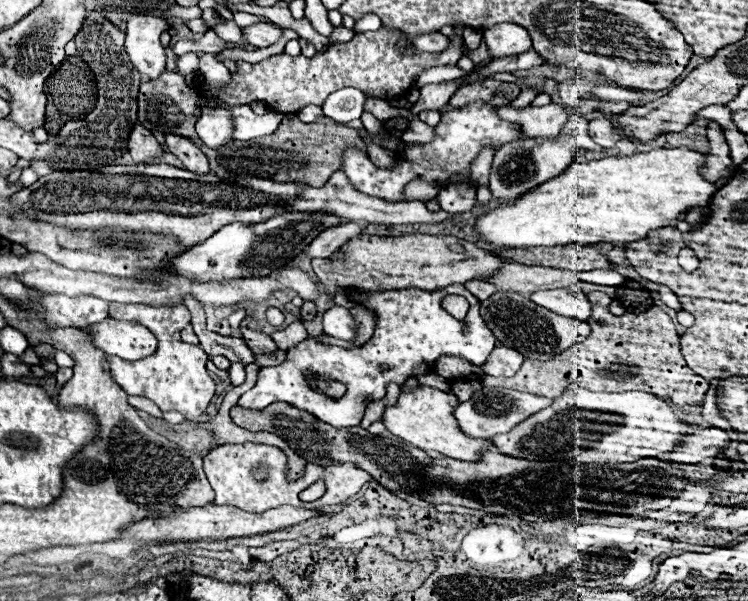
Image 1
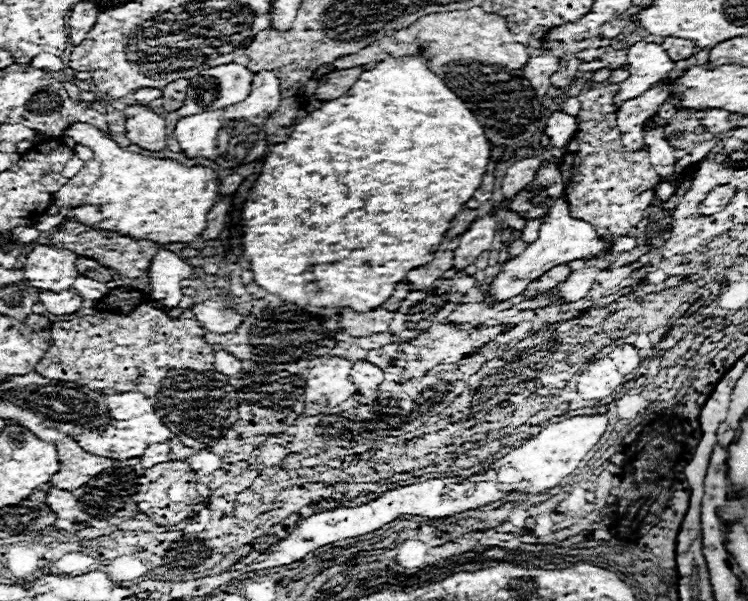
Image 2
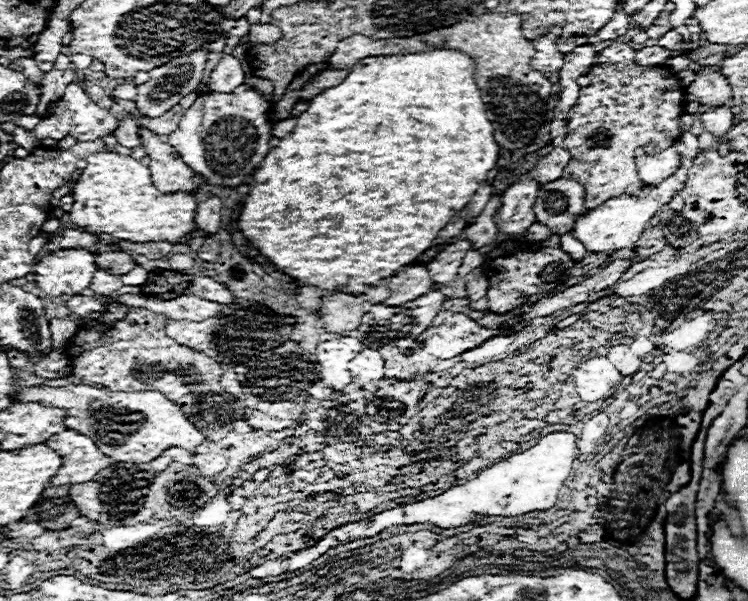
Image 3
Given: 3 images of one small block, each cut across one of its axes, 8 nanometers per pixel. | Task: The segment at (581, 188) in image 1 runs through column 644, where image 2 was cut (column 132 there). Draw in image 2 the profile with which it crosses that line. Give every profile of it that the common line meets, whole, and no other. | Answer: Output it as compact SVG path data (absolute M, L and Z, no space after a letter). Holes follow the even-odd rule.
M84 122L68 126L62 136L70 136L92 148L94 158L88 160L82 172L70 178L58 194L54 194L54 206L82 208L86 214L84 224L88 226L114 230L132 238L154 240L158 244L194 242L206 230L206 214L220 198L220 178L212 168L184 166L170 158L128 152L110 140L108 134Z

